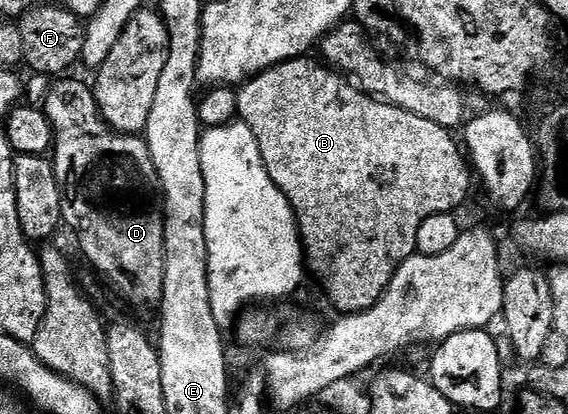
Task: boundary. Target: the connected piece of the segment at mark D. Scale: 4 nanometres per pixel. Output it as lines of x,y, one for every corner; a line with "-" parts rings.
62,76
51,81
50,90
44,103
44,109
48,120
54,129
54,145
52,147
52,161
54,171
58,177
58,183
62,189
62,221
67,227
74,229
74,234
78,237
78,246
82,249
82,254
127,298
130,302
135,302
138,306
157,307
162,301
162,289
164,288
164,216
162,215
162,185
156,176
156,164
152,164
152,156
148,152
148,144
145,137
135,136
130,132
119,132
109,126
102,119
102,110
98,107
98,101
93,89
86,86
78,78

